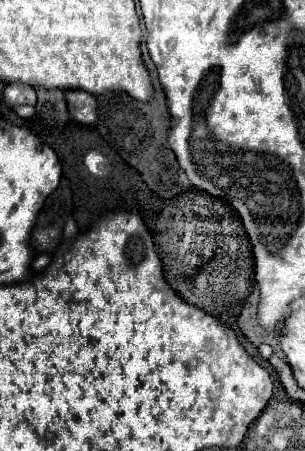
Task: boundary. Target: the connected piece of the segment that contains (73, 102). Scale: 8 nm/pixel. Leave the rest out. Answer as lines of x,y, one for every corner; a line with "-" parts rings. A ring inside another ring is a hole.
65,90
69,114
81,124
93,124
97,116
97,102
93,94
85,90

